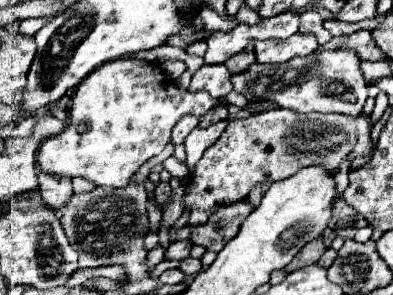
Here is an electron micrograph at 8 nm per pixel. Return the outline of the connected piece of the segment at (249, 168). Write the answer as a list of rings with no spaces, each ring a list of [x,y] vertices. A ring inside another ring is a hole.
[[[270,109],[242,121],[230,121],[222,137],[204,151],[188,177],[188,189],[182,197],[188,209],[188,225],[198,227],[220,205],[230,205],[248,197],[252,187],[266,181],[280,181],[294,175],[302,167],[318,165],[336,173],[342,161],[370,155],[374,143],[370,139],[370,117],[346,117],[324,113],[296,113],[290,109]]]

